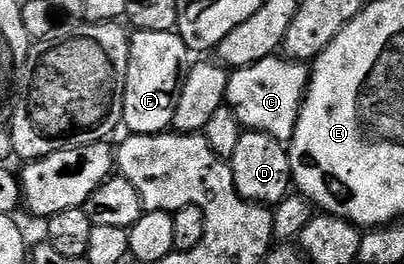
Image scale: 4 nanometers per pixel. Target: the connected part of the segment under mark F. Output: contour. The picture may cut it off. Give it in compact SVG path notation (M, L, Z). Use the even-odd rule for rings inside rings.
M133 29L128 47L130 56L124 81L123 125L129 126L132 134L165 133L174 120L174 108L178 104L186 67L190 62L188 45L180 39L176 30L146 32Z

